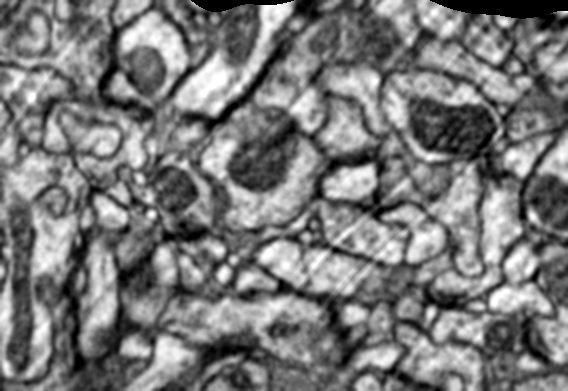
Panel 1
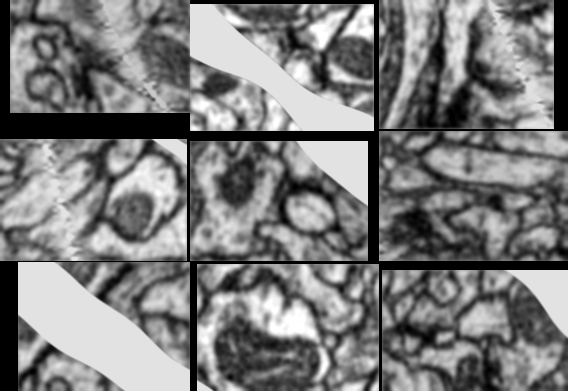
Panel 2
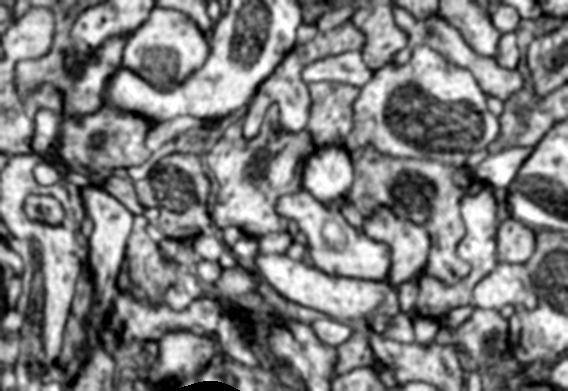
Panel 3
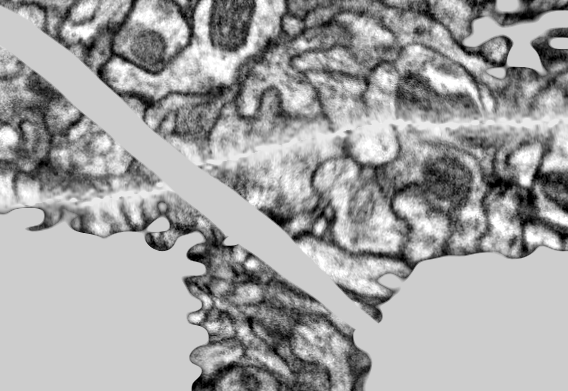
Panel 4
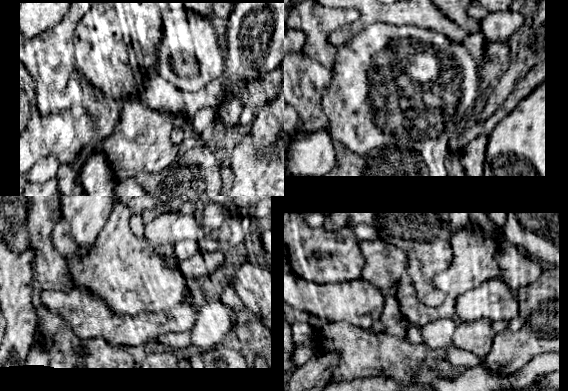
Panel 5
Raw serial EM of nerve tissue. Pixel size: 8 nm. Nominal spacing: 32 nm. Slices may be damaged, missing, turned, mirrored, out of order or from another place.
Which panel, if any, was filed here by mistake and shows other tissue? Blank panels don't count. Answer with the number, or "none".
none

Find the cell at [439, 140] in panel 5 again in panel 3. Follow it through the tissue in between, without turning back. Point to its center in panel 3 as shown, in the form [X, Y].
[426, 108]

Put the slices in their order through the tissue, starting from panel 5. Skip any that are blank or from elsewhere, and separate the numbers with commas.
5, 4, 3, 2, 1

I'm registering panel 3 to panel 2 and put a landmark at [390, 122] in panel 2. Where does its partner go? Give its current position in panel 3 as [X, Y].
[52, 351]

